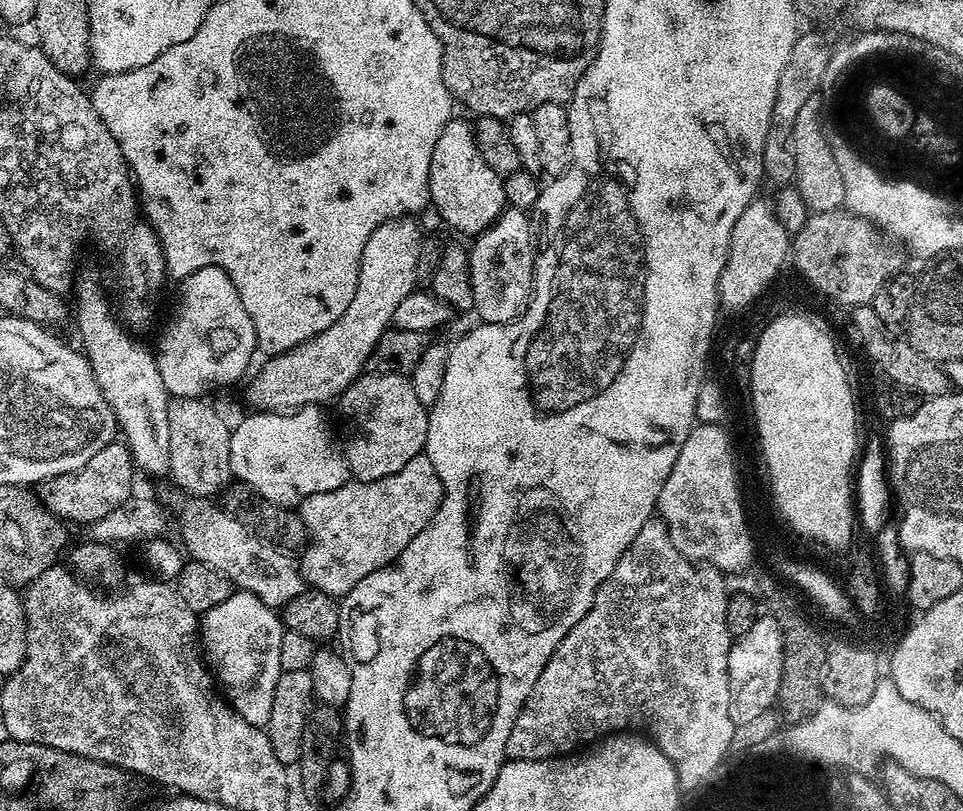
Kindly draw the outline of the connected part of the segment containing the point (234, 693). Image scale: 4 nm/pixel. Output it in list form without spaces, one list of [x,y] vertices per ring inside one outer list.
[[[233,591],[225,602],[208,612],[200,620],[202,648],[217,679],[221,680],[225,697],[246,722],[265,727],[273,706],[274,689],[281,670],[282,634],[285,631],[281,615],[266,606],[257,595]]]

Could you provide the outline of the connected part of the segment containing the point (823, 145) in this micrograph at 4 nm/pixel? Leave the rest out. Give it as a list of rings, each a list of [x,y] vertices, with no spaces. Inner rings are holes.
[[[819,95],[810,97],[802,102],[802,110],[798,110],[798,119],[792,127],[792,153],[796,159],[796,178],[794,187],[800,191],[806,202],[809,213],[828,212],[839,209],[844,204],[844,187],[842,186],[842,172],[838,170],[838,164],[834,162],[834,154],[827,144],[826,136],[821,124],[821,104]]]

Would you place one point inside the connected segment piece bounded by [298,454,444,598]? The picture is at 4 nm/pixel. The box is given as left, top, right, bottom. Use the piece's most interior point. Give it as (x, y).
(363, 526)

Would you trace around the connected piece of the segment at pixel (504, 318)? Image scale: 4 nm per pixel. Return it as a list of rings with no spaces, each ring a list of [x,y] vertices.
[[[505,207],[494,223],[471,241],[468,248],[468,273],[472,287],[471,307],[476,308],[485,324],[512,324],[528,309],[532,301],[532,278],[536,275],[536,249],[534,224],[528,221],[529,213],[523,208]]]

